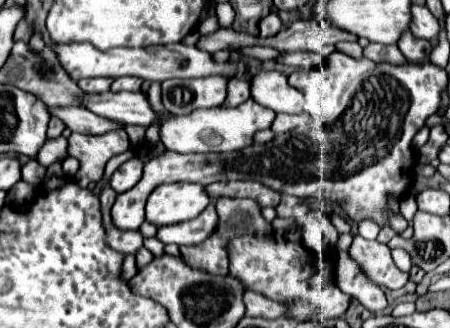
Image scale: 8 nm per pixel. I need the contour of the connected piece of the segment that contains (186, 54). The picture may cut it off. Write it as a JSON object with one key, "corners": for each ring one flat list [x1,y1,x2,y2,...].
{"corners":[[57,43,55,45,55,53,59,63,63,65,63,69,69,73,69,77,73,81,79,81,83,77,125,77,125,75,133,75,133,77,141,77,145,81,165,81,165,79,185,79,185,77,209,77,211,73,223,73,225,77,233,77,237,75,243,65,239,63,215,63,211,59,211,55,207,51,201,51,197,47,189,47,185,43,177,43,177,45,151,45,145,49,125,49,125,47,117,47,117,49,109,49,109,51,99,51,89,43]]}

